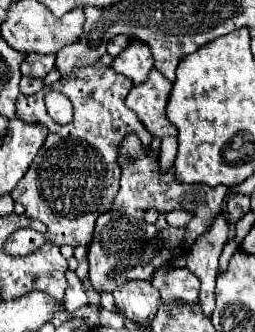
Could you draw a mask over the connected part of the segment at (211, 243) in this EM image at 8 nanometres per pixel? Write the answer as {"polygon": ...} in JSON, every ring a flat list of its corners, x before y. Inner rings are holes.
{"polygon":[[218,214,212,226,194,242,192,250,186,256,186,268,192,274,196,274,202,284,198,300,206,316,210,316,214,310,214,286,216,286,218,258,226,242,228,242,228,220,224,214]]}

